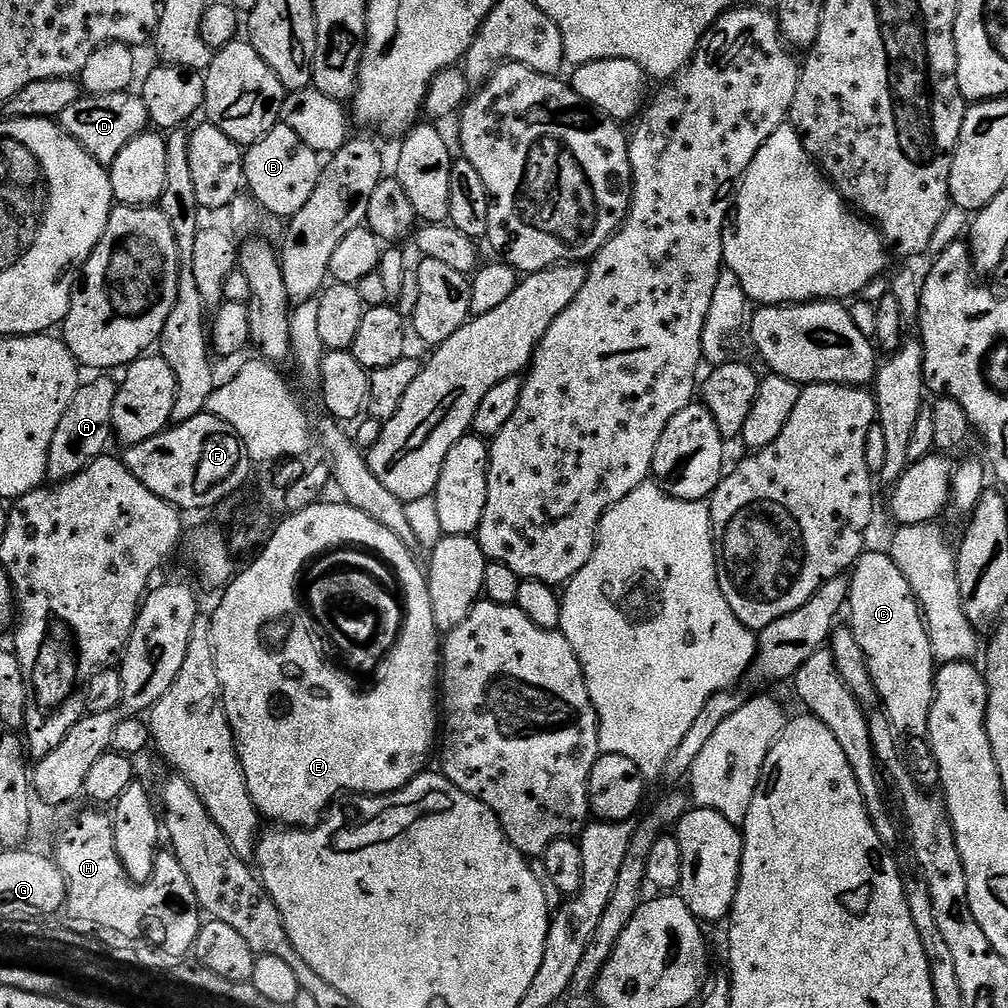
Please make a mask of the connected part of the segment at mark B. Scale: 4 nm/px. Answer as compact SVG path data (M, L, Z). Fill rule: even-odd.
M277 123L257 144L251 145L244 152L244 182L251 199L261 209L264 208L272 216L291 218L310 202L310 194L314 194L314 186L318 186L321 157L294 130Z

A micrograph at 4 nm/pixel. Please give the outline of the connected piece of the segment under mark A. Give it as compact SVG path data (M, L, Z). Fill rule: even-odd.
M100 374L97 380L81 383L80 388L70 398L70 406L66 406L66 414L62 414L62 422L58 422L58 430L54 430L54 442L50 442L48 455L47 479L52 482L74 478L90 462L105 455L109 451L108 443L113 443L112 411L118 387L111 375Z

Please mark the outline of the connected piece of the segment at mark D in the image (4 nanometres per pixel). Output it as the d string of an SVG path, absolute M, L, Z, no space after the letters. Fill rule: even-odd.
M129 90L118 94L81 95L80 100L74 102L74 106L62 110L58 123L99 164L111 166L114 158L122 154L122 146L126 146L126 142L130 142L135 136L142 135L150 124L143 95L136 93L135 96L134 93L135 91Z

